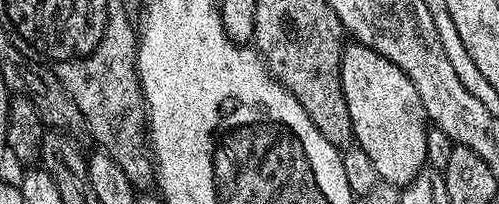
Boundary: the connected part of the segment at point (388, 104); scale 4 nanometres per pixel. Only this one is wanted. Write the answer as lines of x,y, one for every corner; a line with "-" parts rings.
360,44
346,45
345,51
342,52
341,79
347,100
347,112
351,112
356,145
361,146
363,152
367,152
367,156
371,159
371,164
375,164
375,172
380,181
398,188
409,186
411,180
415,180
415,176
419,176
421,171
426,169
429,161
427,152
429,130
423,100
419,100
419,92
415,92
415,84
411,84
411,80
407,80
407,72
391,64
387,56
379,56
379,52

